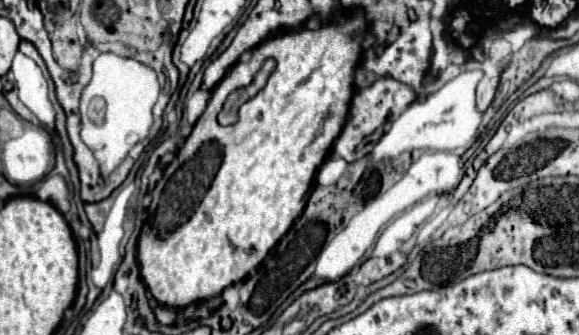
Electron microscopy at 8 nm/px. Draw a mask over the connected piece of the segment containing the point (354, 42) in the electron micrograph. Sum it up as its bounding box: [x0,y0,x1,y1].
[137,16,365,310]

